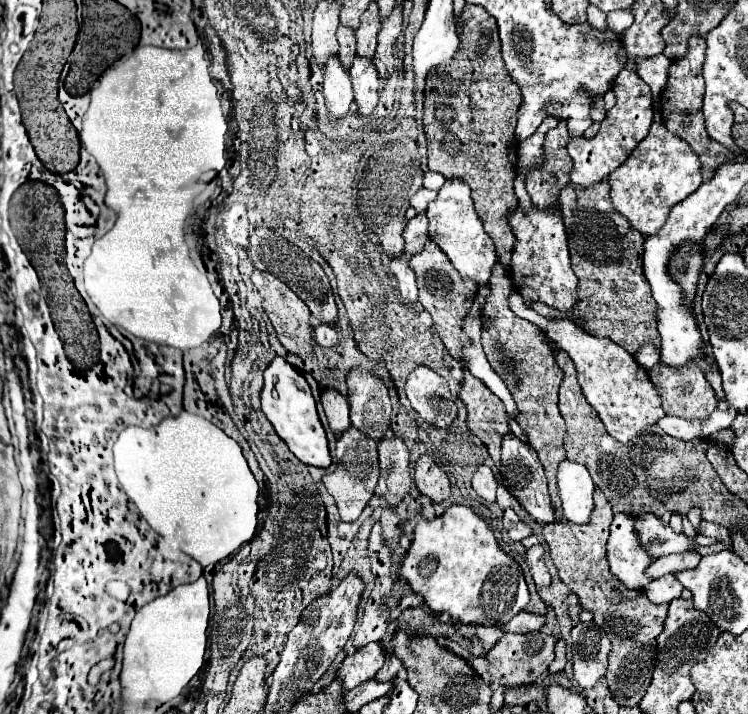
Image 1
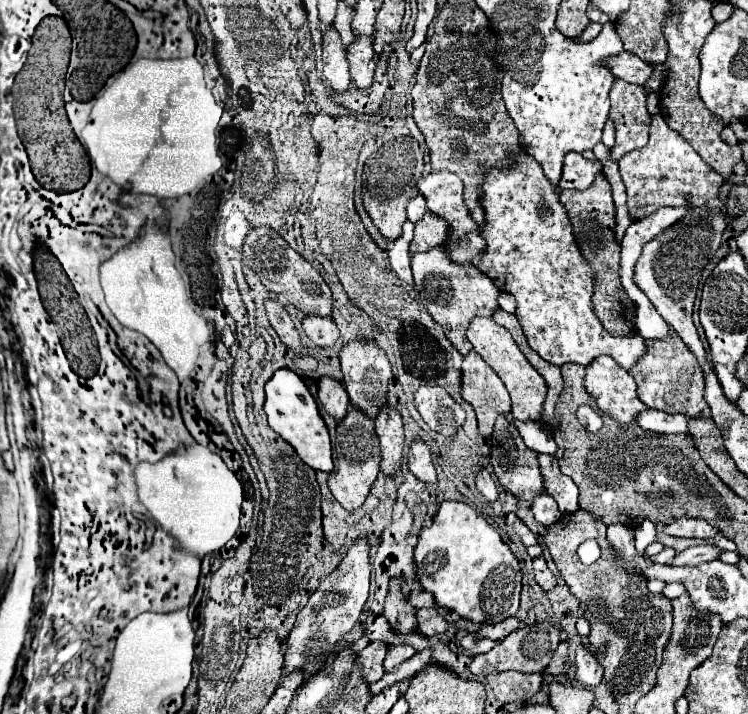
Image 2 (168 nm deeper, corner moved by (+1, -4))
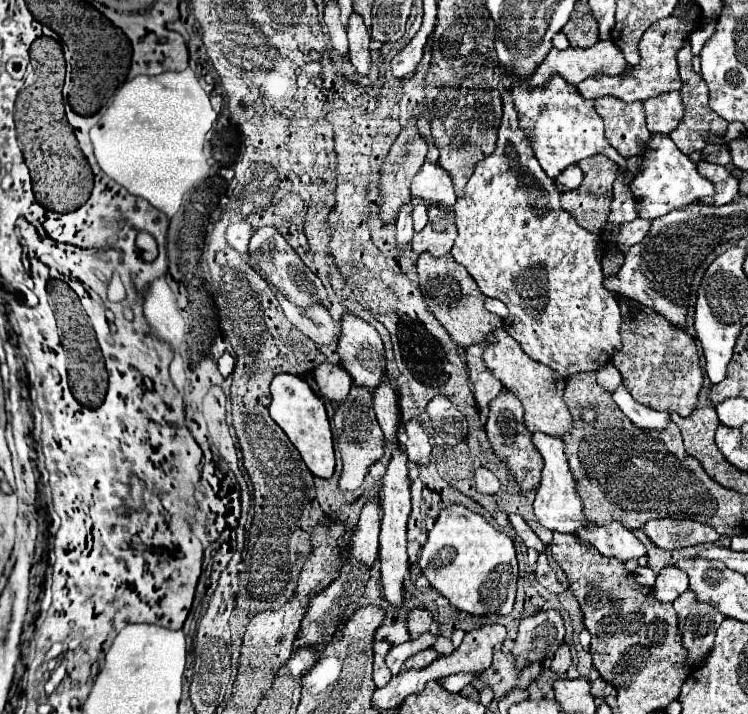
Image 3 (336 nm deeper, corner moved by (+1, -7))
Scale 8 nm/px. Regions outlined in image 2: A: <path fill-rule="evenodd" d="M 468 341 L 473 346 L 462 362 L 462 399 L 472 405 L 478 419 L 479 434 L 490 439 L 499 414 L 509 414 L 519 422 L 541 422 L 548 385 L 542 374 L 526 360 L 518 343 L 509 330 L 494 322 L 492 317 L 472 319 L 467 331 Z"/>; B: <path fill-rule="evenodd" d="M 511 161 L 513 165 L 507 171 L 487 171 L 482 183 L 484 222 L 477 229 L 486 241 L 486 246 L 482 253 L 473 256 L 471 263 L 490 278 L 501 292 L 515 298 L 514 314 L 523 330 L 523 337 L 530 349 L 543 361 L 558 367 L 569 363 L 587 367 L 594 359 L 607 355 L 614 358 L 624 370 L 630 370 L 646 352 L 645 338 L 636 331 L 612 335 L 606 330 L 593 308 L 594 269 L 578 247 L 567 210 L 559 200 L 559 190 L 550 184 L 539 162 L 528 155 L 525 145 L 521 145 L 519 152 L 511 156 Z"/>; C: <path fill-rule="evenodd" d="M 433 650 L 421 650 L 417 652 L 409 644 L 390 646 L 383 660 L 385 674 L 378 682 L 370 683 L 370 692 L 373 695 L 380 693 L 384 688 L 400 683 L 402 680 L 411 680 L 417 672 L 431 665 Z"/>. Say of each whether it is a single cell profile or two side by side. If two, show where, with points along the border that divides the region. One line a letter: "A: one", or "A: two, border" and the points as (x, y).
A: two, border (473, 348), (499, 377), (507, 390), (510, 396), (511, 412)
B: one
C: two, border (416, 650), (411, 656), (385, 672)

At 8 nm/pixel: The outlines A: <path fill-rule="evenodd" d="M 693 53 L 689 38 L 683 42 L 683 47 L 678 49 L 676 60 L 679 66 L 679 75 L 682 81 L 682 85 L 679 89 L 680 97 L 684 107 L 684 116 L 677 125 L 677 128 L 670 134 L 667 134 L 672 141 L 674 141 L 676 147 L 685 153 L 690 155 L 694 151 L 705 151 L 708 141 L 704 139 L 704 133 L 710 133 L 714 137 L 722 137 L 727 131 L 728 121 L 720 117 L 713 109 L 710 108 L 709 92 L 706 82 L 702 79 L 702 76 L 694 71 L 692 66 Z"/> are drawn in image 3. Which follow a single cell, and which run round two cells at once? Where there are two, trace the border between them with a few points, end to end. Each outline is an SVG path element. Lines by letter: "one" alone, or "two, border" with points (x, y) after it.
A: one

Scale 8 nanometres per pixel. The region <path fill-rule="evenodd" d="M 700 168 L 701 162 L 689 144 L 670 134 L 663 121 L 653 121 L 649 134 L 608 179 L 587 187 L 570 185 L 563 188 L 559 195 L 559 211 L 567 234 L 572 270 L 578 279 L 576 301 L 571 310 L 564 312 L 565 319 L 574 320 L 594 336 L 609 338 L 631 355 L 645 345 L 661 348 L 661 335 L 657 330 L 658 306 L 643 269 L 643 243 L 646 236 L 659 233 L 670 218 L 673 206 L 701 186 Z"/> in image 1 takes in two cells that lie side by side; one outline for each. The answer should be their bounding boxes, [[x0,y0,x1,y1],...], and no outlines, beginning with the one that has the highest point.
[[608,121,701,237],[559,179,661,355]]

